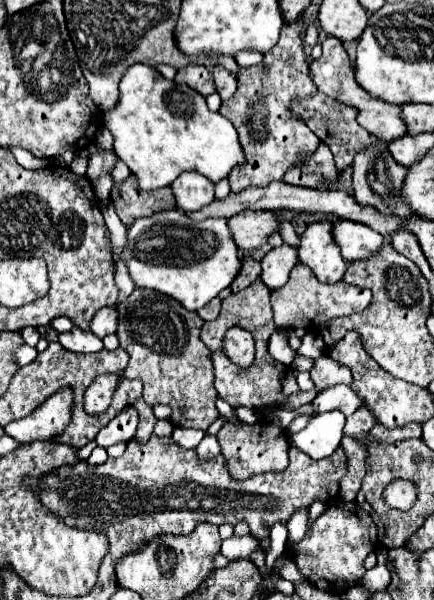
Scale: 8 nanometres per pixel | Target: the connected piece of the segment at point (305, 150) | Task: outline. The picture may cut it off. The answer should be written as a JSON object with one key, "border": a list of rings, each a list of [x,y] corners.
{"border":[[[301,18],[297,22],[285,22],[279,44],[265,54],[263,64],[241,68],[237,76],[237,92],[221,104],[219,112],[233,122],[239,132],[239,142],[245,154],[245,162],[235,166],[229,174],[231,190],[243,192],[245,188],[265,188],[271,182],[283,180],[287,168],[295,168],[315,154],[319,138],[301,116],[293,112],[293,102],[317,92],[313,80],[309,78],[309,64],[303,52],[303,26]]]}

